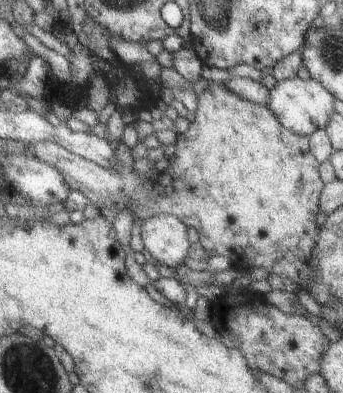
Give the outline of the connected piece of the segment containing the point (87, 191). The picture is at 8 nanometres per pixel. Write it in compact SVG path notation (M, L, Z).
M210 81L209 87L198 94L195 120L184 134L177 137L176 150L167 169L151 181L148 176L141 178L135 173L131 148L122 140L115 153L118 166L113 168L70 153L51 141L32 142L26 148L30 149L33 158L59 170L70 190L82 192L97 208L116 205L120 212L125 206L131 206L135 212L134 220L145 220L161 213L175 215L183 224L197 230L199 242L211 256L227 256L237 269L261 269L267 275L287 276L298 285L298 290L305 289L310 293L316 277L312 252L320 232L315 222L324 187L318 169L320 162L310 153L308 135L287 130L267 106L241 100L221 83Z

